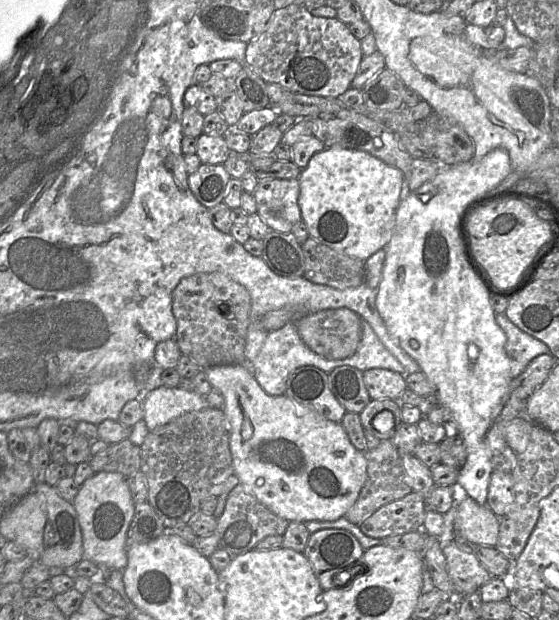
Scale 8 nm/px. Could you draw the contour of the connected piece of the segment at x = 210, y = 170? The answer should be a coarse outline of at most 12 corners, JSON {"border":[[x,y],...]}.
{"border":[[201,164],[188,176],[205,208],[223,202],[231,176],[223,164]]}

